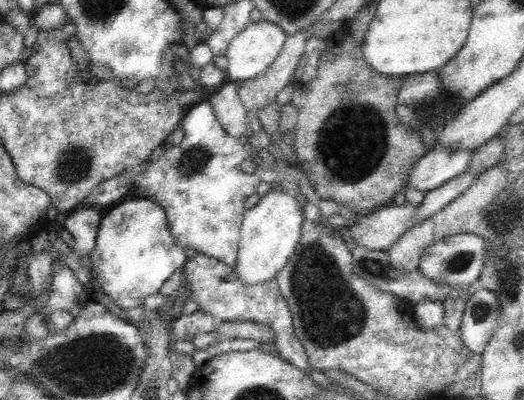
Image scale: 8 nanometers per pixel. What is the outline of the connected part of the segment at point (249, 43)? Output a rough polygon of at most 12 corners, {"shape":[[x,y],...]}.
{"shape":[[266,18],[250,22],[225,52],[227,80],[267,70],[287,36]]}

